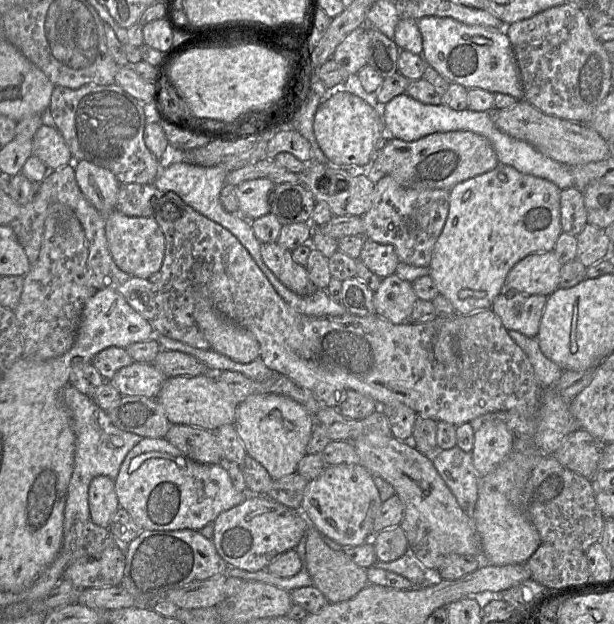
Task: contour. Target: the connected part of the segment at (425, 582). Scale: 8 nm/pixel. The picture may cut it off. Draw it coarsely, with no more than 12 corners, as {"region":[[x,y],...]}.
{"region":[[414,554],[391,562],[376,561],[373,567],[391,571],[414,586],[429,586],[439,574],[423,568]]}

